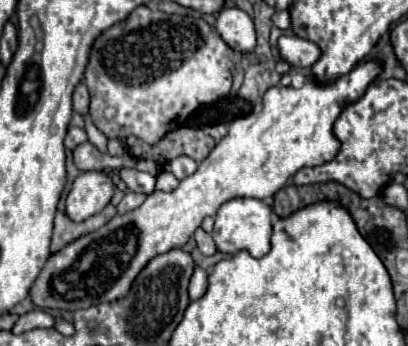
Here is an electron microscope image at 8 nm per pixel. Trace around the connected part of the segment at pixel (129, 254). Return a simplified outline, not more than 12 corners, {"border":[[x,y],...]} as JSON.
{"border":[[378,74],[268,88],[176,190],[50,254],[42,310],[116,302],[226,200],[330,162]]}

